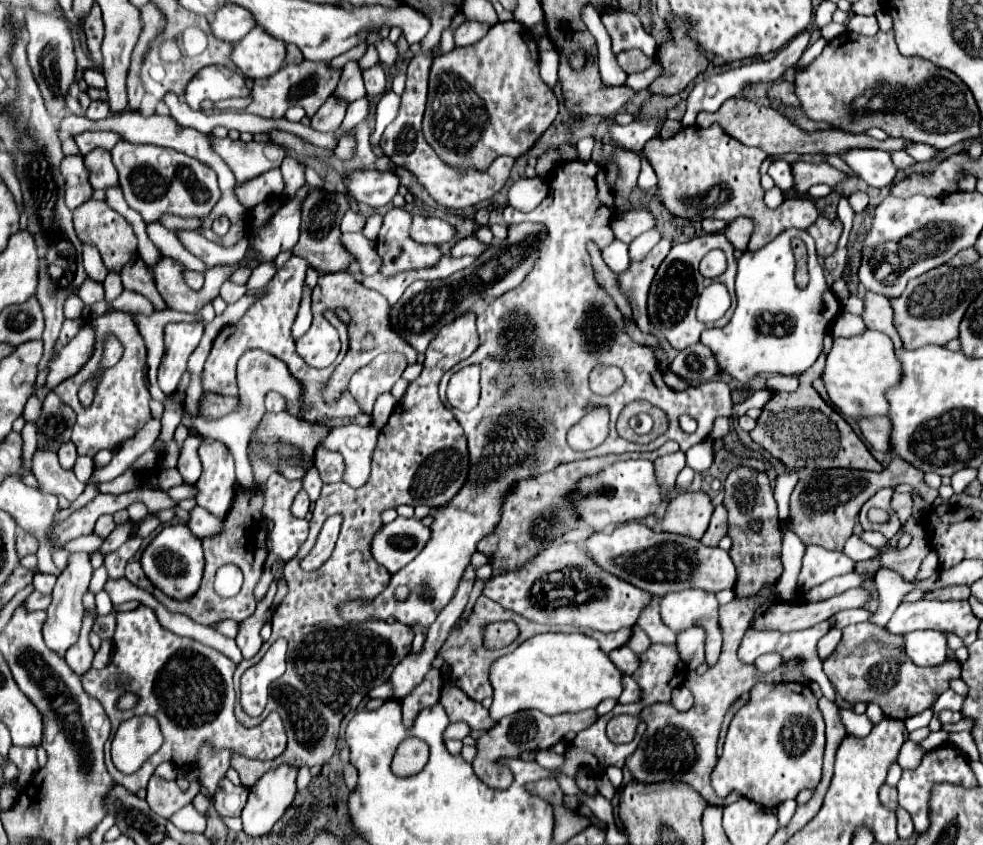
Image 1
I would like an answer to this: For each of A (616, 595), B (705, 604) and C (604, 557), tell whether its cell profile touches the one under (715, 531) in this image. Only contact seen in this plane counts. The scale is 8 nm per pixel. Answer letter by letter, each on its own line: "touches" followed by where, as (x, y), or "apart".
A: apart
B: apart
C: touches (707, 545)

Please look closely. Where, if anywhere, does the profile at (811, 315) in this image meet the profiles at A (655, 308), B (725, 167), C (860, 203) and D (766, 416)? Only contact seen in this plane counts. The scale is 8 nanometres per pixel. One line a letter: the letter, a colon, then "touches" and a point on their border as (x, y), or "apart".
A: touches (701, 333)
B: touches (775, 237)
C: apart
D: touches (812, 364)

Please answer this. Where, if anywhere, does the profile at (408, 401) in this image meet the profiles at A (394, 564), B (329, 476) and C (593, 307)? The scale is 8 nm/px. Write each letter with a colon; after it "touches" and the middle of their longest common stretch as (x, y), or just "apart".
A: touches (373, 555)
B: touches (332, 482)
C: touches (468, 458)

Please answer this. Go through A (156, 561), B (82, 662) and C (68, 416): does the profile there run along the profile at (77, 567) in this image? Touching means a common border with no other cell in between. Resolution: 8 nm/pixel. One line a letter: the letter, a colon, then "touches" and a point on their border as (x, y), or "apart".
A: apart
B: touches (77, 641)
C: apart

